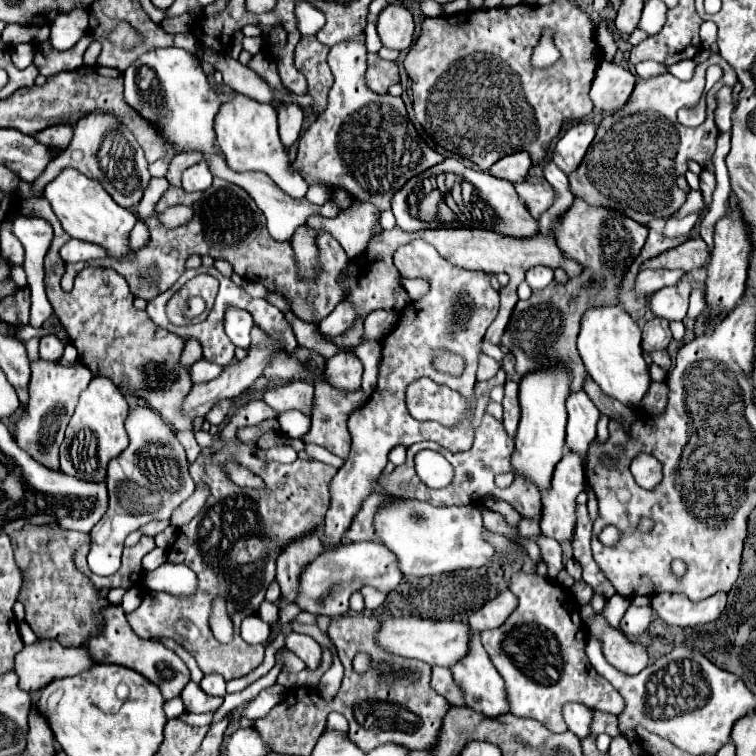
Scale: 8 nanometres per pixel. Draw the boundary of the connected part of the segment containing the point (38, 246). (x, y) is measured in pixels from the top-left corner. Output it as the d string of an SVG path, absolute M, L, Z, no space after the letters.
M18 217L12 223L12 233L22 241L26 249L26 261L38 261L42 269L42 259L46 257L52 243L52 225L40 217Z

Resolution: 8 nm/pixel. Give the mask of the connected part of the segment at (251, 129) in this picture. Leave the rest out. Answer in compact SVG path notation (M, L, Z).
M234 93L232 101L220 105L214 117L214 131L218 137L218 147L226 157L226 163L234 171L262 171L272 177L272 181L290 197L302 199L308 191L308 183L300 173L290 169L288 153L278 137L276 109L270 103L258 103L242 93Z

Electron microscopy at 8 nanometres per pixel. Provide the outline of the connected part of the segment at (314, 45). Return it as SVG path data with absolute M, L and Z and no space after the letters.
M302 37L294 51L294 65L308 81L308 95L314 99L312 111L320 115L326 109L334 77L329 70L329 48L316 37Z

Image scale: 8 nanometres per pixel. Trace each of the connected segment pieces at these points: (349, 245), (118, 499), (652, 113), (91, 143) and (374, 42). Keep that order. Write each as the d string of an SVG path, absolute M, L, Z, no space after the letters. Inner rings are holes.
M354 201L346 209L346 215L332 219L312 215L306 223L314 229L328 229L328 233L332 233L332 237L336 237L336 241L346 249L348 257L354 259L368 247L368 241L372 239L372 227L378 223L378 217L374 205Z
M148 407L132 409L126 419L126 431L130 437L128 449L114 457L108 465L106 485L110 493L110 507L90 531L92 549L88 565L96 575L114 575L120 569L124 539L152 519L170 519L172 511L194 493L186 451L176 439L172 427L166 425L158 413Z
M712 55L708 61L697 65L690 81L680 81L669 72L648 80L637 76L628 103L598 123L596 137L590 143L586 157L568 177L572 195L582 197L588 205L620 211L642 225L654 217L668 219L684 205L690 191L684 177L688 171L686 161L694 159L700 165L706 165L712 159L718 137L714 123L716 93L724 85L734 87L736 81L734 69L720 55ZM714 63L724 69L724 75L706 94L706 121L698 127L682 127L676 119L676 111L680 107L697 105L704 90L706 67Z
M90 113L86 117L82 117L76 125L74 125L74 137L70 141L70 145L58 155L54 157L46 171L38 177L38 181L34 181L34 187L40 187L40 191L44 189L46 183L50 183L62 169L78 169L82 175L96 179L108 193L110 197L126 207L132 209L140 203L144 189L150 183L150 171L148 171L148 161L142 153L142 147L138 145L138 141L134 139L134 135L118 123L118 119L110 113ZM110 139L112 147L104 147L104 141Z
M366 27L364 33L366 33L366 47L368 47L368 53L378 53L378 51L382 49L382 43L380 43L380 39L378 39L376 27Z

